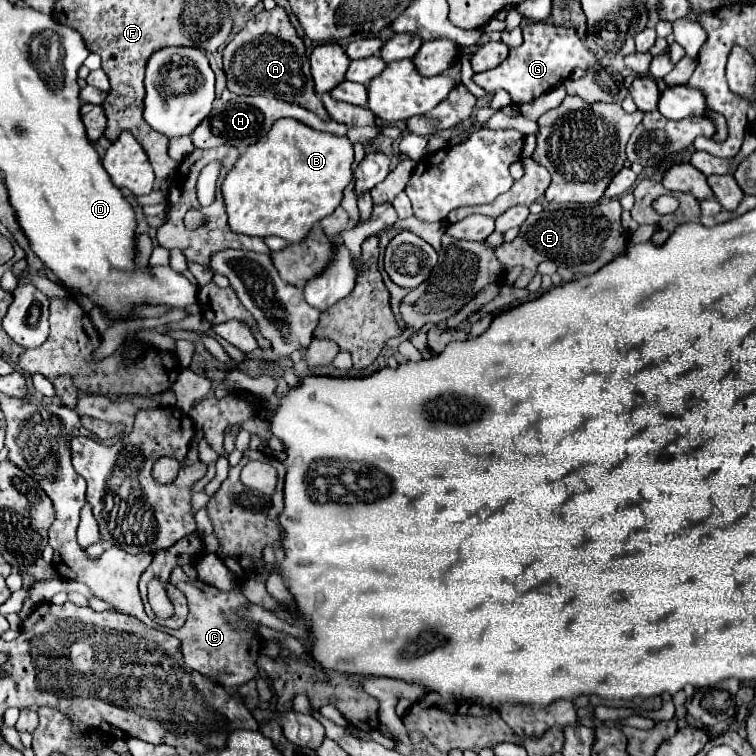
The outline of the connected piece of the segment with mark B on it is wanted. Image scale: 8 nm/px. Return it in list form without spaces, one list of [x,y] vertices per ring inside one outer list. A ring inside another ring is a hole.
[[[281,118],[269,130],[265,138],[257,144],[251,144],[245,154],[241,154],[235,166],[227,172],[221,192],[225,200],[225,210],[229,216],[229,226],[237,234],[245,236],[279,236],[289,244],[305,240],[317,222],[333,214],[341,204],[343,190],[351,182],[351,164],[353,164],[353,144],[347,136],[333,136],[327,132],[317,132],[299,120]]]

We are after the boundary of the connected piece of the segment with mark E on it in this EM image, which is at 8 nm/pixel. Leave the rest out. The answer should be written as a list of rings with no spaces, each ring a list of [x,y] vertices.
[[[603,200],[601,204],[593,206],[561,206],[555,210],[547,208],[543,214],[531,214],[513,242],[505,242],[503,246],[495,248],[497,258],[505,272],[509,272],[513,266],[525,268],[515,282],[517,288],[527,288],[535,276],[537,264],[543,260],[553,260],[557,266],[579,272],[581,276],[595,274],[621,254],[621,240],[625,234],[619,222],[621,210],[619,200]]]

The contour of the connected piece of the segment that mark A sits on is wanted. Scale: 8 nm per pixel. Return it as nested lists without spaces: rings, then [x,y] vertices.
[[[279,6],[257,14],[245,24],[245,28],[223,48],[223,66],[227,74],[227,88],[235,94],[261,94],[279,98],[299,104],[323,120],[329,118],[311,80],[305,44],[291,26],[287,12]]]

